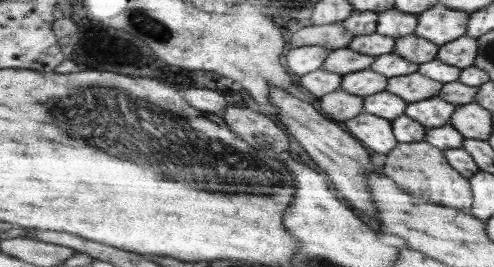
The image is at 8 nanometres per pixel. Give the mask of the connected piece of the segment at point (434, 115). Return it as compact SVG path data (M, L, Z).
M431 98L423 102L415 102L406 107L407 116L419 120L419 124L427 124L427 128L439 128L449 124L449 116L453 114L455 106L447 104L442 98Z

